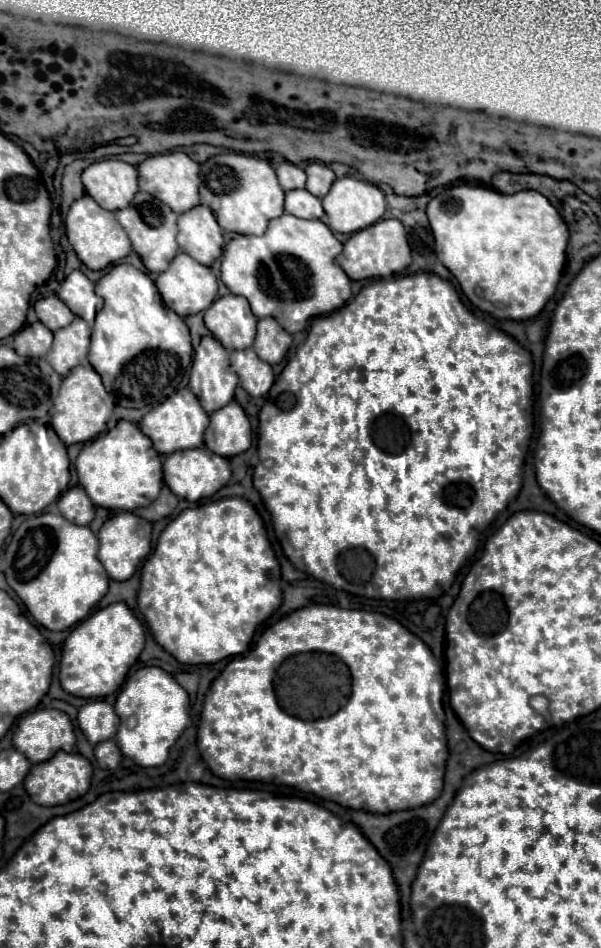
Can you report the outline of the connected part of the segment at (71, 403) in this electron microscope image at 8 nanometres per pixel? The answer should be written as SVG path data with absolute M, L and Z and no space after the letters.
M77 365L61 381L59 397L55 399L55 405L53 405L51 423L53 423L55 433L59 435L59 439L65 445L85 443L85 441L91 441L93 437L97 437L105 429L107 419L111 417L115 405L115 401L105 391L101 377L95 373L95 369L89 365Z

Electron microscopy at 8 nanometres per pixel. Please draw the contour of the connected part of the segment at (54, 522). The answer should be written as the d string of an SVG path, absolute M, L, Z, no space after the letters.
M41 513L29 517L13 533L1 571L39 625L63 631L83 621L108 591L109 577L97 559L97 551L99 541L89 527L75 525L61 515Z

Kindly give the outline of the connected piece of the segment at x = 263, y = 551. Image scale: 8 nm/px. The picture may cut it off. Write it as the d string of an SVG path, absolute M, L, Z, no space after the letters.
M229 497L179 513L163 529L153 555L141 567L137 601L155 641L179 663L207 665L243 655L249 649L257 625L271 617L283 601L279 563L253 505L243 497Z

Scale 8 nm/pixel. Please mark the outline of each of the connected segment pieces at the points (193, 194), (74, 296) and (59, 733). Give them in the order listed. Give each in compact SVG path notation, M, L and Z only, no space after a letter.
M171 151L163 155L147 157L139 167L139 189L159 197L175 213L183 213L199 205L199 163L191 161L183 151Z
M73 271L65 277L57 297L89 325L93 325L95 313L103 305L103 299L93 291L93 283L81 271Z
M37 709L21 717L13 735L13 745L31 763L41 763L57 751L75 751L75 729L65 711Z

